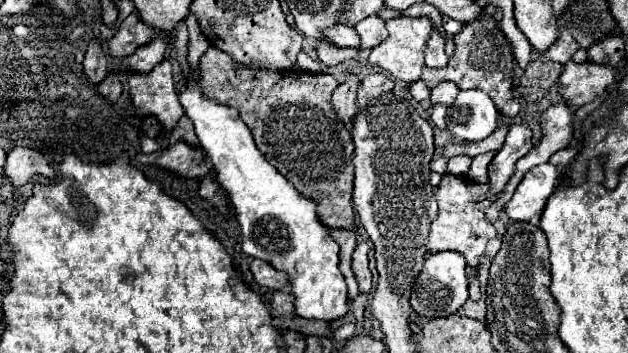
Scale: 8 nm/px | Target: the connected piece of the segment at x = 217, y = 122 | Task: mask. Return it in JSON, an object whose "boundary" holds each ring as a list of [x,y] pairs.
{"boundary":[[[185,88],[179,100],[195,124],[203,150],[213,162],[217,182],[227,190],[235,208],[243,236],[243,252],[253,258],[269,260],[275,268],[289,274],[299,316],[327,322],[343,318],[349,306],[347,284],[339,270],[339,244],[319,220],[317,202],[303,196],[265,160],[235,108],[215,104],[205,98],[199,88]]]}

